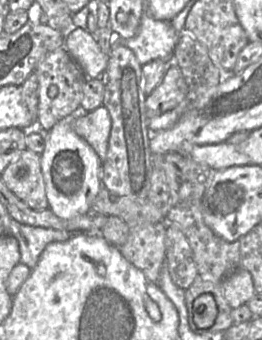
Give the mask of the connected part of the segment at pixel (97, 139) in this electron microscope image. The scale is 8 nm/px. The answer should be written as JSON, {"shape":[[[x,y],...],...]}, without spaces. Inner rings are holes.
{"shape":[[[103,105],[90,112],[81,111],[73,123],[75,132],[92,146],[102,163],[106,159],[111,124],[108,109]]]}

